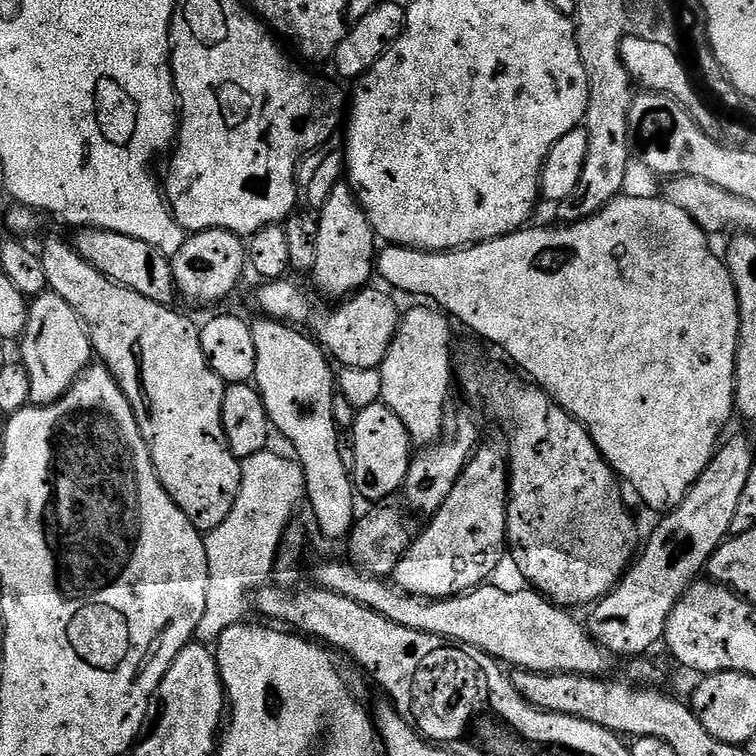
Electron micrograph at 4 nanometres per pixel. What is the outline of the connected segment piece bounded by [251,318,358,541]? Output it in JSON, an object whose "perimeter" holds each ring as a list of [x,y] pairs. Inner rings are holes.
{"perimeter":[[[271,318],[251,321],[254,334],[254,350],[258,350],[254,386],[260,391],[264,405],[268,407],[270,424],[292,443],[295,459],[304,467],[304,491],[307,507],[312,507],[312,516],[320,532],[328,540],[343,541],[351,532],[357,519],[358,497],[352,486],[346,456],[340,453],[340,436],[336,433],[336,416],[332,413],[334,400],[334,368],[323,348],[311,335],[303,336],[301,329]]]}

